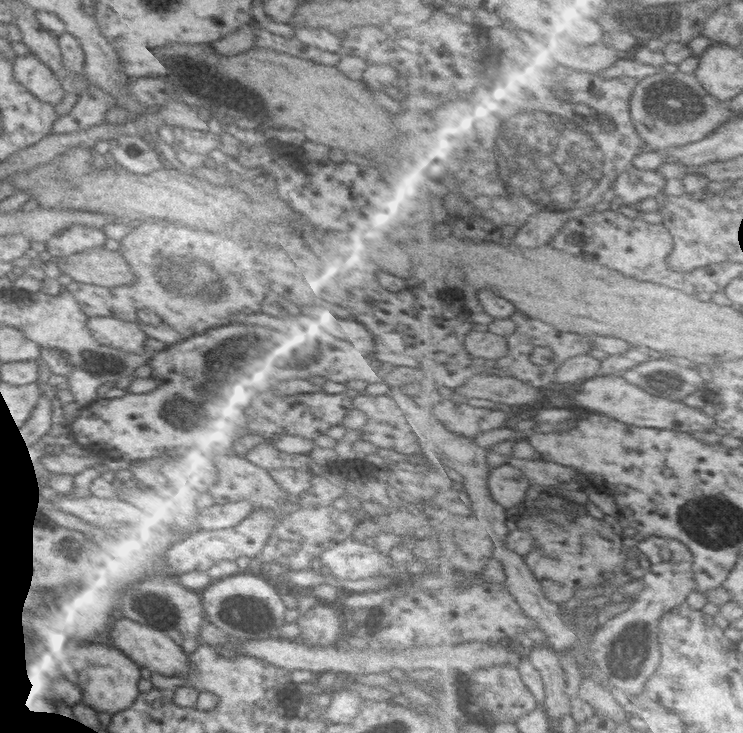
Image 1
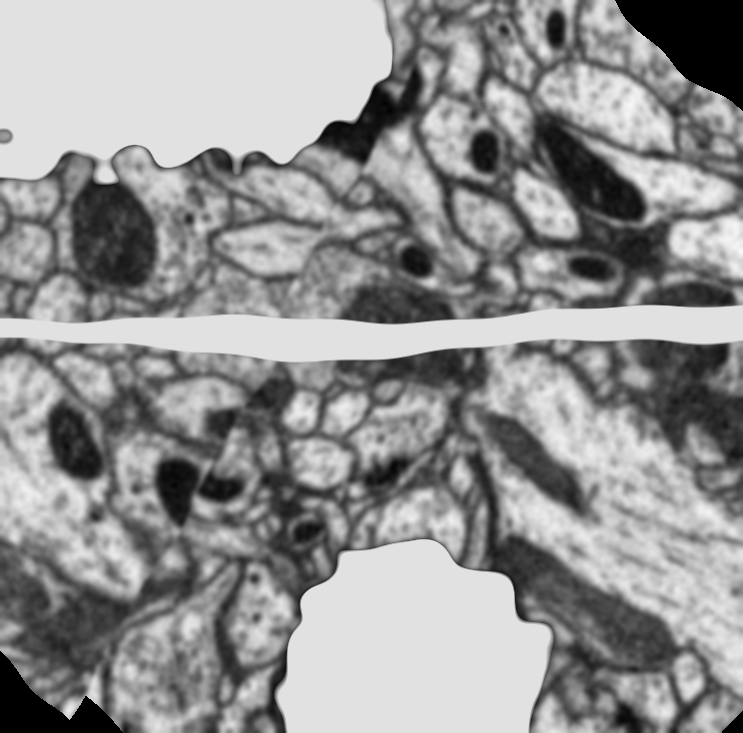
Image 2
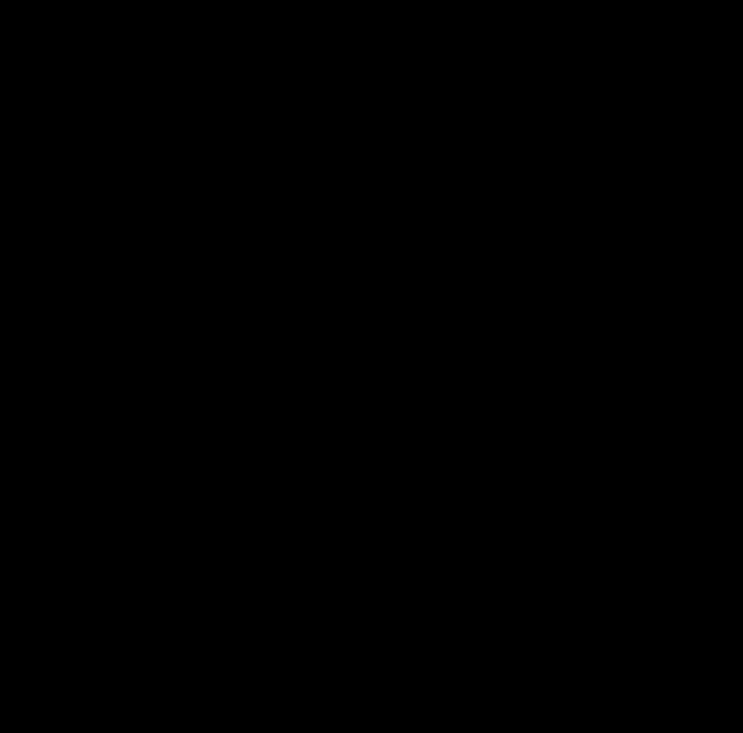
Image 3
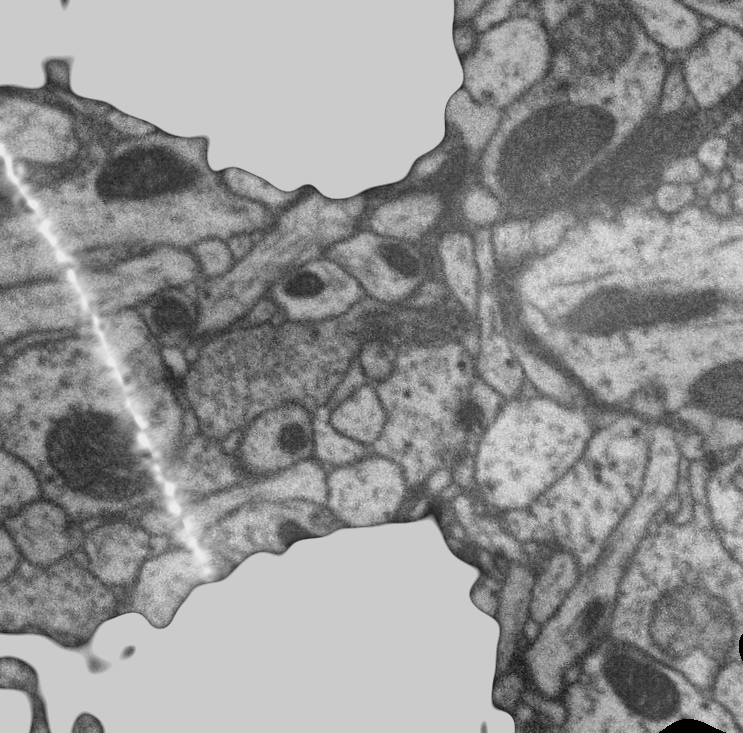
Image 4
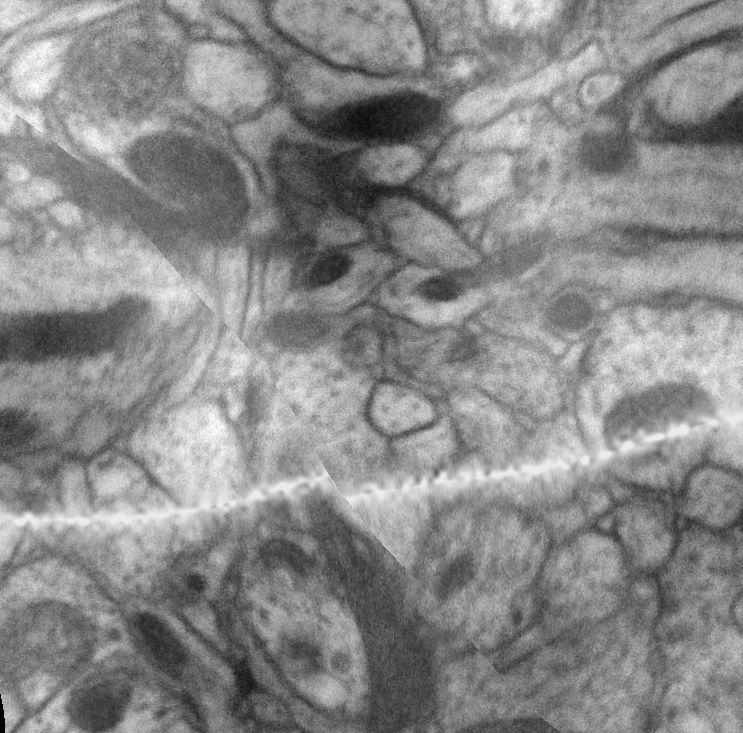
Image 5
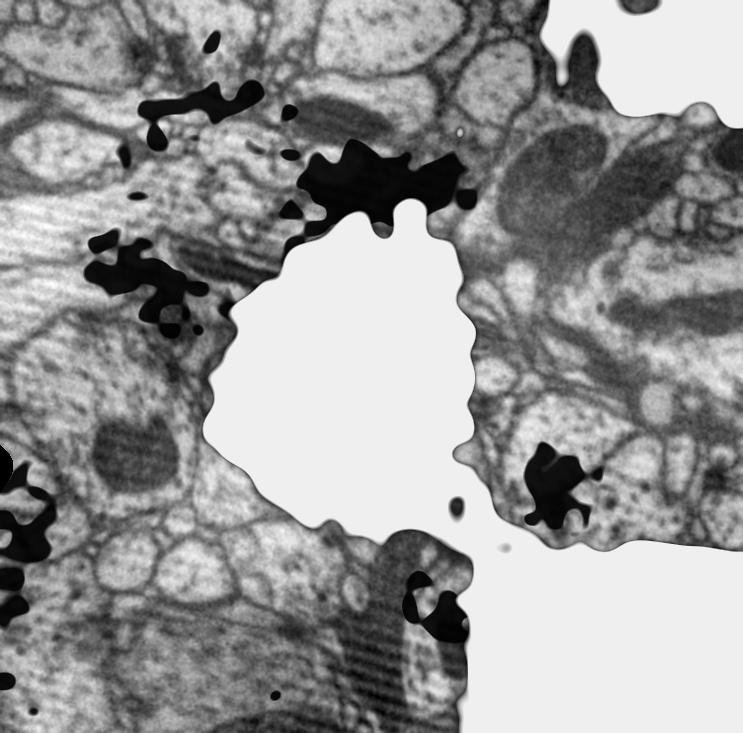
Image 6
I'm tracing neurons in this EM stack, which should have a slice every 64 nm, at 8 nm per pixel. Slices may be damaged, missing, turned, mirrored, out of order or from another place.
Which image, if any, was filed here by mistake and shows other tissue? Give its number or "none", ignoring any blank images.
1

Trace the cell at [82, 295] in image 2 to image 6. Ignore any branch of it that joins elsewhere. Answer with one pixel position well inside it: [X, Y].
[126, 561]

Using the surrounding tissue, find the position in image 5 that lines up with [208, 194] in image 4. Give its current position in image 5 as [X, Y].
[527, 193]

